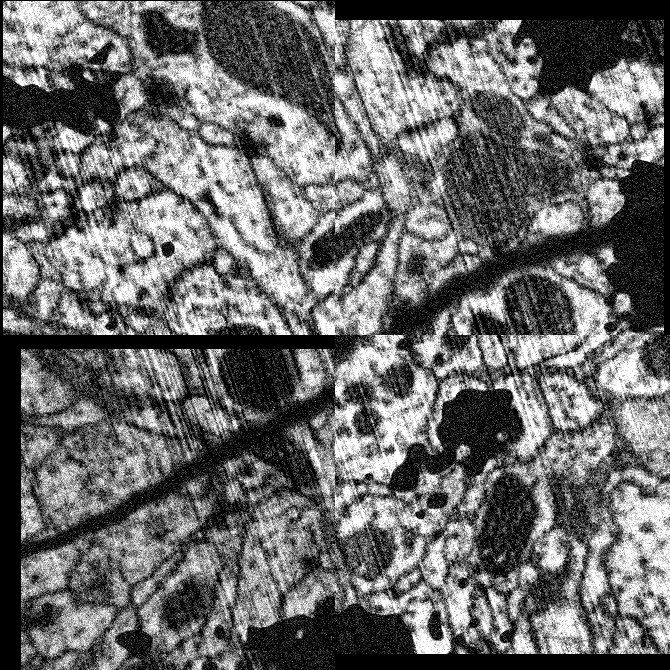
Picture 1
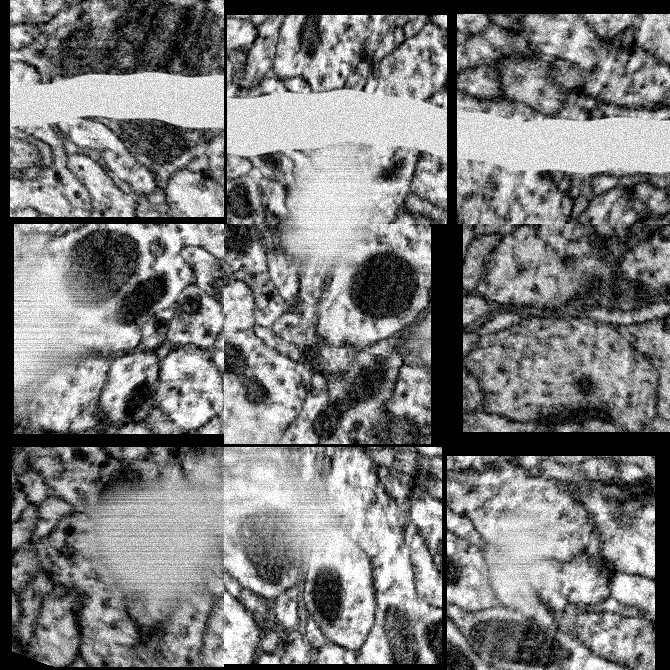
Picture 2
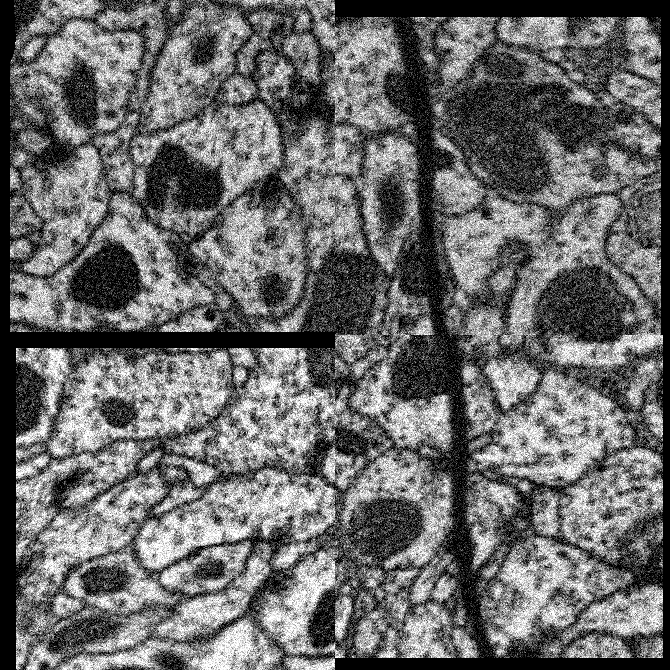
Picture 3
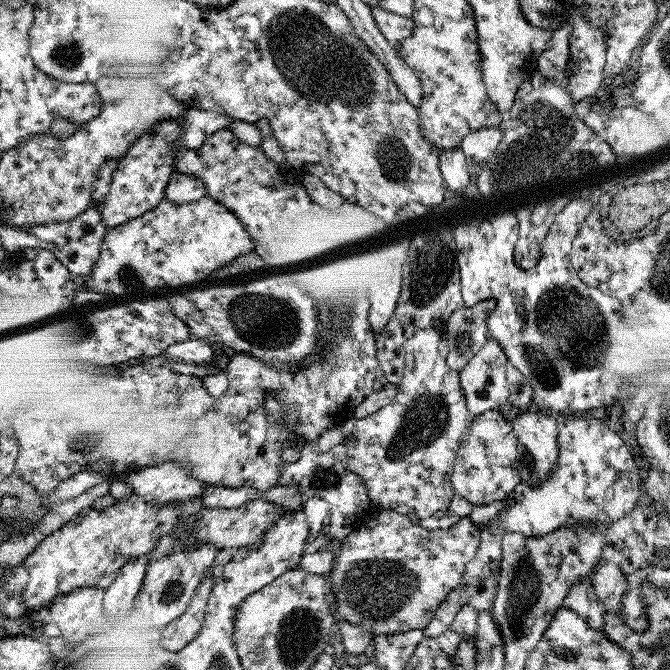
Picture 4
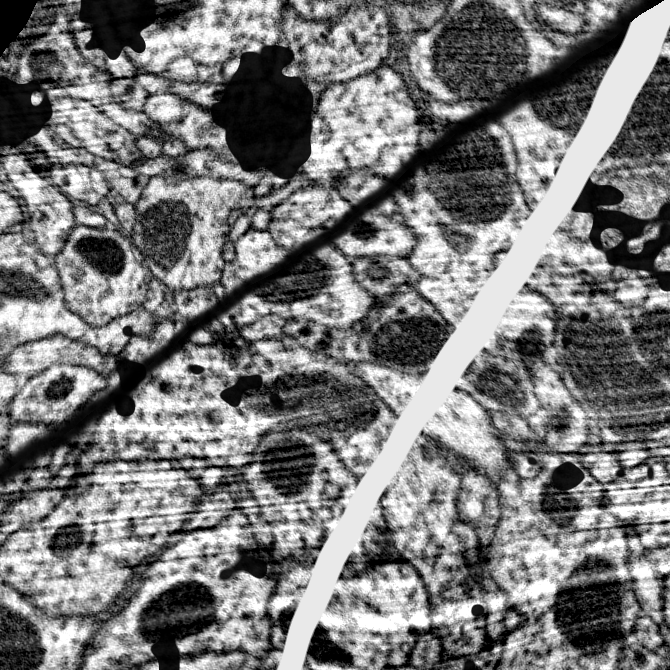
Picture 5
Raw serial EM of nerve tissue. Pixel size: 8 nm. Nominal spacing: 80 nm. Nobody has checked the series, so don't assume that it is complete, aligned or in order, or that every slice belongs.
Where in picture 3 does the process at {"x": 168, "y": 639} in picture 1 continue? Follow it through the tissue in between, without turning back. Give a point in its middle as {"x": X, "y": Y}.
{"x": 207, "y": 572}

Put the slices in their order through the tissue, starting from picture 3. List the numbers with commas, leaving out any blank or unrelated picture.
3, 5, 4, 2, 1

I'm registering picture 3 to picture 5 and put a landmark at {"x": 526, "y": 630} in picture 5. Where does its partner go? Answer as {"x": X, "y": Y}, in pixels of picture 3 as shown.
{"x": 295, "y": 12}

